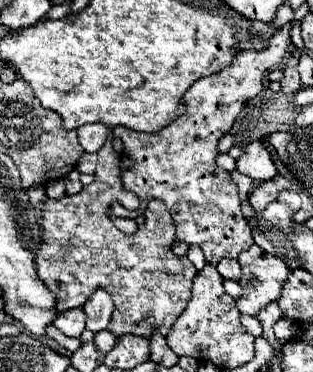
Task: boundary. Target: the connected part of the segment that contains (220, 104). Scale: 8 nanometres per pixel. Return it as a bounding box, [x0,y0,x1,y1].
[112,24,290,266]

